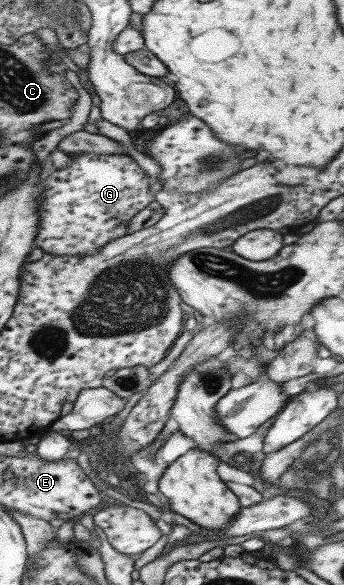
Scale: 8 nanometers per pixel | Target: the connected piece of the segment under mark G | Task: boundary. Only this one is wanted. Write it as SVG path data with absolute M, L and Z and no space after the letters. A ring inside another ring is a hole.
M82 153L82 155L70 155L71 162L68 167L64 169L56 169L51 175L43 180L43 194L41 194L41 199L39 200L39 227L33 240L33 248L38 247L43 250L44 253L52 253L56 256L70 255L70 256L86 256L92 254L108 241L113 241L114 239L120 238L128 234L127 232L127 222L138 212L142 210L145 206L148 206L150 202L154 201L154 194L148 191L148 186L154 181L150 178L144 170L140 169L138 165L127 155L94 155L94 153Z

